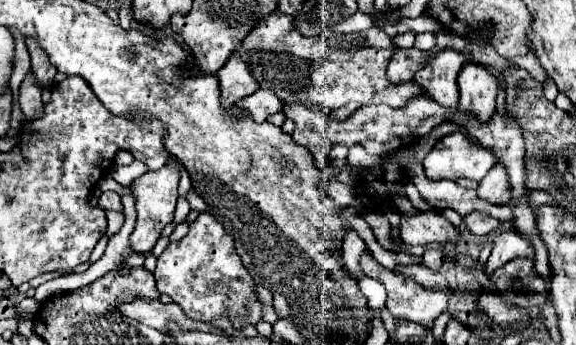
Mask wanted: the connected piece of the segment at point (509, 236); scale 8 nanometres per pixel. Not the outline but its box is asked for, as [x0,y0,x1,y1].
[483,229,533,277]

